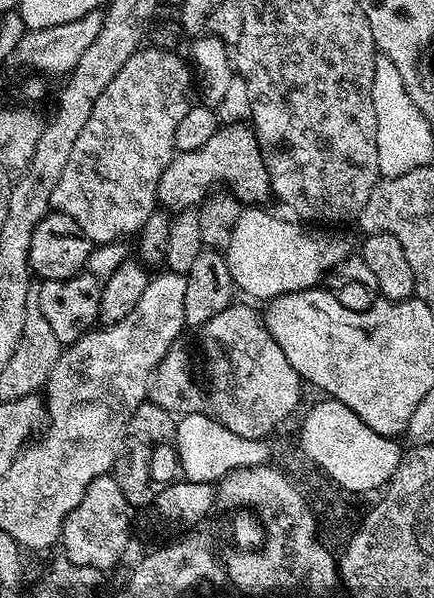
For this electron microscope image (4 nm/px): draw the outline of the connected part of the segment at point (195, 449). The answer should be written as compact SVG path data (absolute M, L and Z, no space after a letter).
M205 412L183 414L177 420L176 454L179 457L181 476L190 482L215 484L235 469L269 464L273 460L269 443L265 438L252 440L235 435Z

